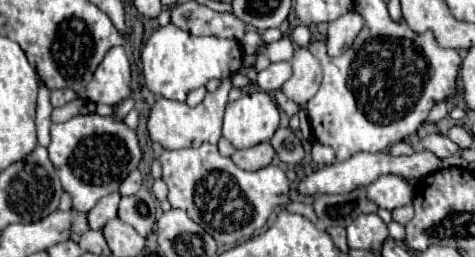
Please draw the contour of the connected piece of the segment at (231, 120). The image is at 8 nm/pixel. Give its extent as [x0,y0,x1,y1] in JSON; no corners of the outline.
[223,91,279,149]

